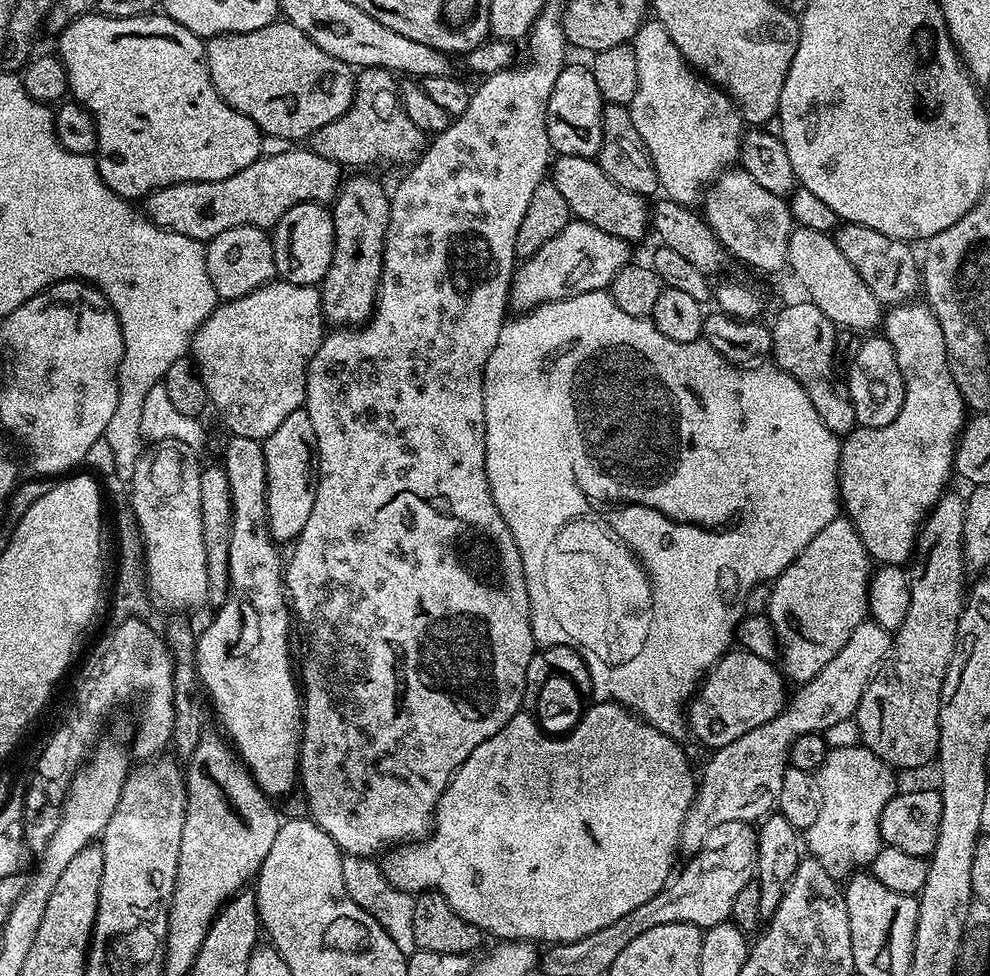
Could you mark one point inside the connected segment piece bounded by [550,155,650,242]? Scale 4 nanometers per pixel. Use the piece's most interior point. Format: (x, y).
(592, 197)

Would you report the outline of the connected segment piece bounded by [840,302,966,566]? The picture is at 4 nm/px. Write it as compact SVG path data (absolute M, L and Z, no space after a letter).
M905 302L889 307L882 320L882 335L890 342L890 346L894 346L894 354L898 358L898 366L904 375L904 401L902 402L902 410L898 410L898 418L894 418L894 422L890 422L890 426L882 426L881 428L861 428L857 426L855 430L843 437L840 445L840 502L843 511L846 513L847 519L851 520L858 530L858 534L862 538L869 556L872 557L873 561L879 562L881 565L904 566L913 559L918 533L924 521L928 519L928 513L935 508L936 503L940 501L940 497L945 495L947 488L944 487L947 486L948 479L953 479L956 462L956 442L960 439L960 433L964 431L966 423L966 415L964 416L966 405L962 394L958 390L958 386L954 382L954 378L950 374L946 338L942 334L942 326L927 303L916 303Z

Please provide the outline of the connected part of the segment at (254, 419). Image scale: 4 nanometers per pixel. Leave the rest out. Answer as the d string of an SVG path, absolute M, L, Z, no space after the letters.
M277 279L275 282L263 284L261 288L256 288L250 294L246 294L237 300L217 303L216 309L210 314L210 318L206 318L206 322L202 322L202 326L196 329L196 335L192 337L190 345L190 356L196 361L196 367L200 369L200 377L208 391L211 407L213 409L216 407L228 419L229 433L232 436L241 436L263 442L270 434L274 434L274 430L278 430L278 426L282 426L282 421L289 414L294 414L294 410L304 407L308 363L314 358L314 354L323 342L325 335L326 321L320 305L320 289L311 284L287 284L285 280Z

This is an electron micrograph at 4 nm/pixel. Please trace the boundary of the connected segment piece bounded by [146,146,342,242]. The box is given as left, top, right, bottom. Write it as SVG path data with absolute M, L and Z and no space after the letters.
M292 146L282 154L261 155L259 160L246 166L246 170L238 170L238 174L230 174L230 178L218 182L186 182L160 188L147 197L146 216L159 228L201 242L214 239L222 234L222 230L234 230L238 226L268 230L280 221L290 206L331 201L342 185L340 172L341 165L333 160L322 158L307 147Z

